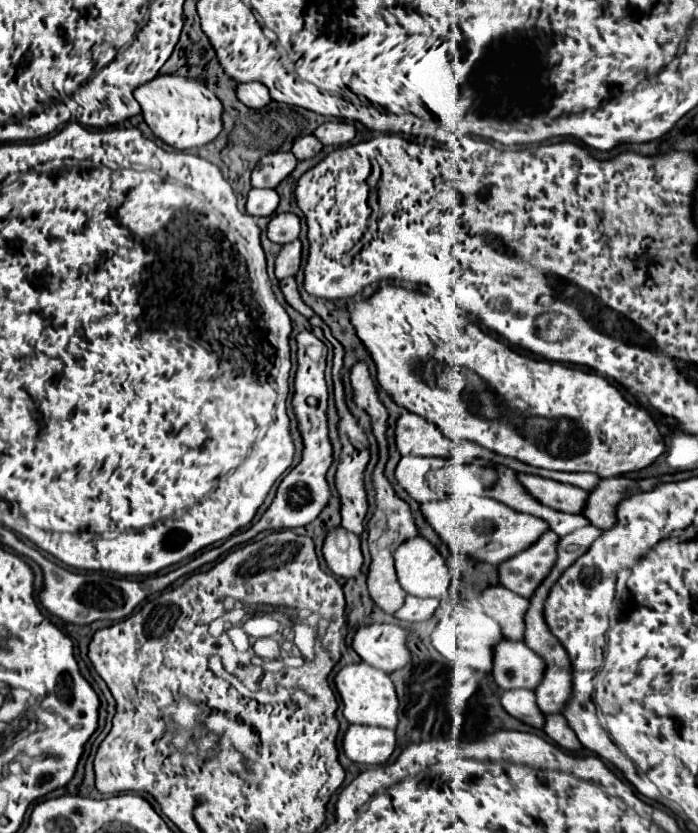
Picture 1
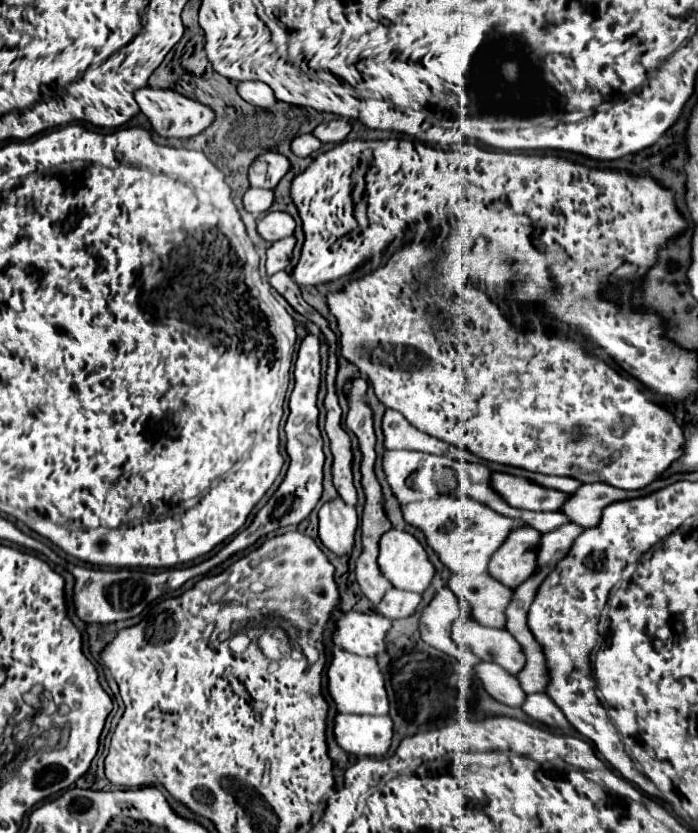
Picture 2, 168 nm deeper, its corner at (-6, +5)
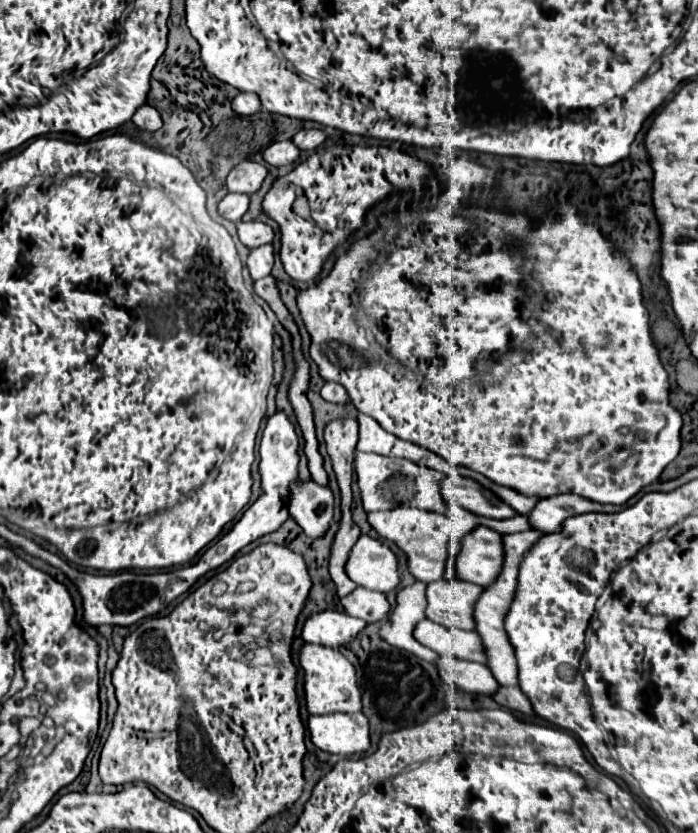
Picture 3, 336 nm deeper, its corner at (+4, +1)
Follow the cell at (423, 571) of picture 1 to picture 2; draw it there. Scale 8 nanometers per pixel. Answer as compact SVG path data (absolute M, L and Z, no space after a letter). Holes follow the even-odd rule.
M390 529L380 539L378 567L396 589L422 593L434 575L426 549L406 531Z

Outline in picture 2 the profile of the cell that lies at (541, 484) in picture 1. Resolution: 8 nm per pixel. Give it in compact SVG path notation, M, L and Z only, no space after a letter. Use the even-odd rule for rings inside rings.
M492 473L492 489L510 505L528 511L560 511L562 503L570 497L560 491L538 487L522 477Z

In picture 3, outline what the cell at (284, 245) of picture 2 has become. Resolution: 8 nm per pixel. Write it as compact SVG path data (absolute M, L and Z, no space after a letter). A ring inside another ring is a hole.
M262 245L262 247L258 247L258 249L252 249L246 265L248 265L250 277L252 277L254 281L270 275L272 265L274 265L274 247L272 247L272 245Z

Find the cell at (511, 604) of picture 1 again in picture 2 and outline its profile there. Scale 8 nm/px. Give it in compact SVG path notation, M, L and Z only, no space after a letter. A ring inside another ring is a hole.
M488 573L478 577L464 577L464 575L452 575L448 581L448 587L456 585L452 589L456 597L470 603L472 619L478 621L484 627L504 627L504 609L508 605L508 599L512 597L512 589L504 587L500 581L492 579Z

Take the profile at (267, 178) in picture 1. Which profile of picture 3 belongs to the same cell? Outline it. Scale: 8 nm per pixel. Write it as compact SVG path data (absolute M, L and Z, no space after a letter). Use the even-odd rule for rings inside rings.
M242 161L230 171L226 185L228 185L228 191L252 195L260 189L266 175L268 175L266 165L256 163L256 161Z

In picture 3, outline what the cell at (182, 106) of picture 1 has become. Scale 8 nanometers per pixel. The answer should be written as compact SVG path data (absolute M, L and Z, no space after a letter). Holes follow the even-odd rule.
M144 103L142 107L138 107L138 111L134 113L132 121L134 121L140 129L150 131L150 133L154 133L154 131L158 131L158 129L162 127L162 117L160 117L160 113L158 113L152 105L148 105L148 103Z

